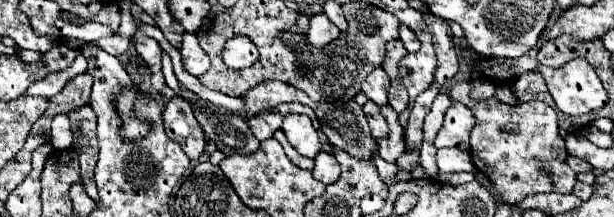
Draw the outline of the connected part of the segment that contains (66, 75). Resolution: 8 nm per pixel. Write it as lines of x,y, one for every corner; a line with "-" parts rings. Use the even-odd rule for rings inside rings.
82,53
74,59
74,63
62,71
56,71
56,73
48,73
44,79
32,83
28,87
28,95
40,95
40,97
54,97
56,93
60,93
64,89
64,85
74,79
78,73
84,73
86,71
86,59
82,59

